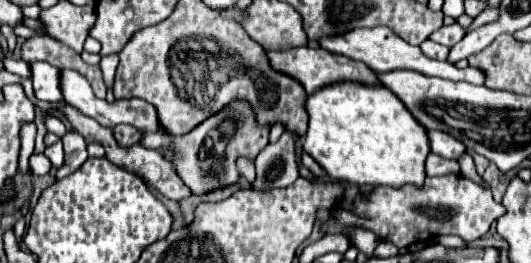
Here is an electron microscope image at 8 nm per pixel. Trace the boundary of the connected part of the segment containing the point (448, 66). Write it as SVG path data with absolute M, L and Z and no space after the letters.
M375 26L375 28L357 28L351 30L343 36L329 36L325 40L319 40L321 48L335 52L335 54L343 54L347 58L353 60L361 60L365 62L371 70L375 70L377 74L383 72L391 72L391 70L415 70L421 72L425 76L439 76L439 78L447 78L447 80L465 80L465 82L473 82L475 85L485 84L485 72L481 68L473 68L467 66L463 70L459 70L457 66L453 66L451 62L441 62L441 60L433 60L427 58L419 46L411 46L405 40L401 40L401 36L397 36L391 28L387 26Z

